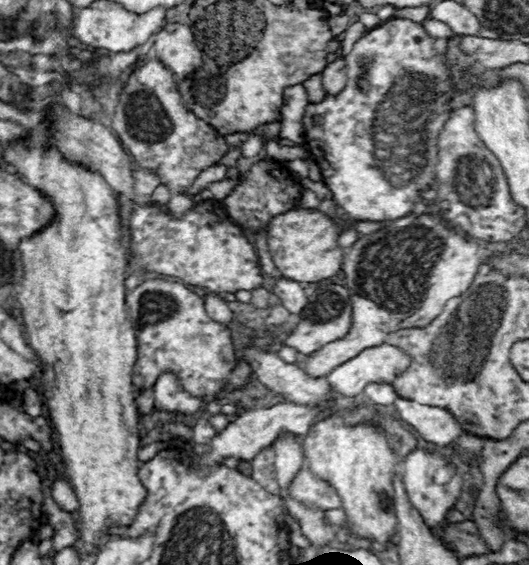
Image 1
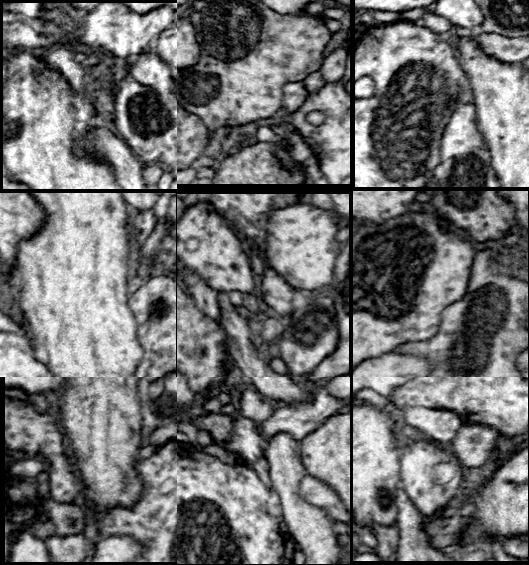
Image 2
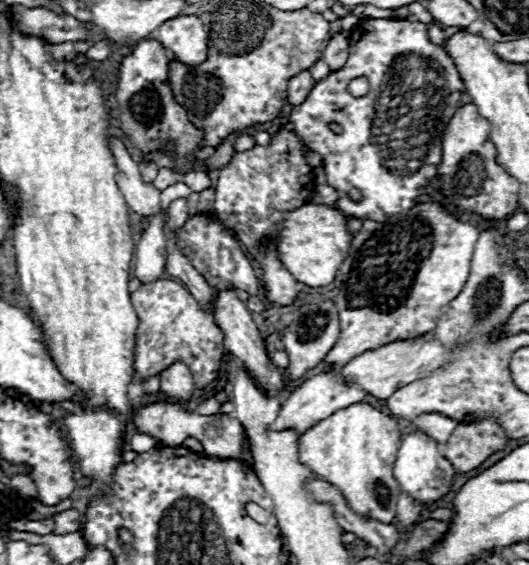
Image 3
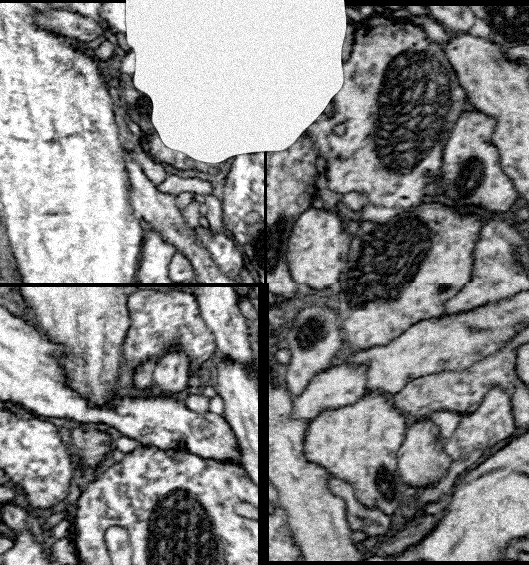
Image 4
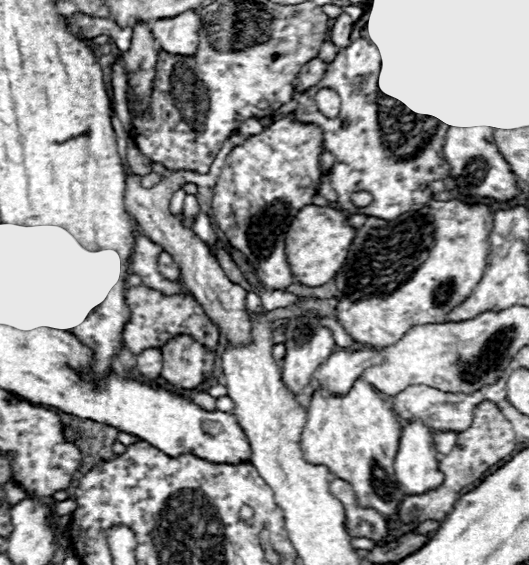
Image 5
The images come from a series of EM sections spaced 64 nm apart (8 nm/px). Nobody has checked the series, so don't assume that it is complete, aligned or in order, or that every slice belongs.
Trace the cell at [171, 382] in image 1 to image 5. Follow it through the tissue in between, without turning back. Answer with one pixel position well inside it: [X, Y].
[186, 363]

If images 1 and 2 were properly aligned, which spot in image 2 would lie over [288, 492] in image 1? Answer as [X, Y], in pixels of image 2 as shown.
[288, 498]

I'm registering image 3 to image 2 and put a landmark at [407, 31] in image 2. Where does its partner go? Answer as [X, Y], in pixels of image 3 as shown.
[404, 29]

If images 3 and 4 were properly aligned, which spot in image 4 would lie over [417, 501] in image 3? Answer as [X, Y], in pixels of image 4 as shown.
[420, 495]

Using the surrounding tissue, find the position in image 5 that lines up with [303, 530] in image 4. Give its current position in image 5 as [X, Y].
[299, 534]

